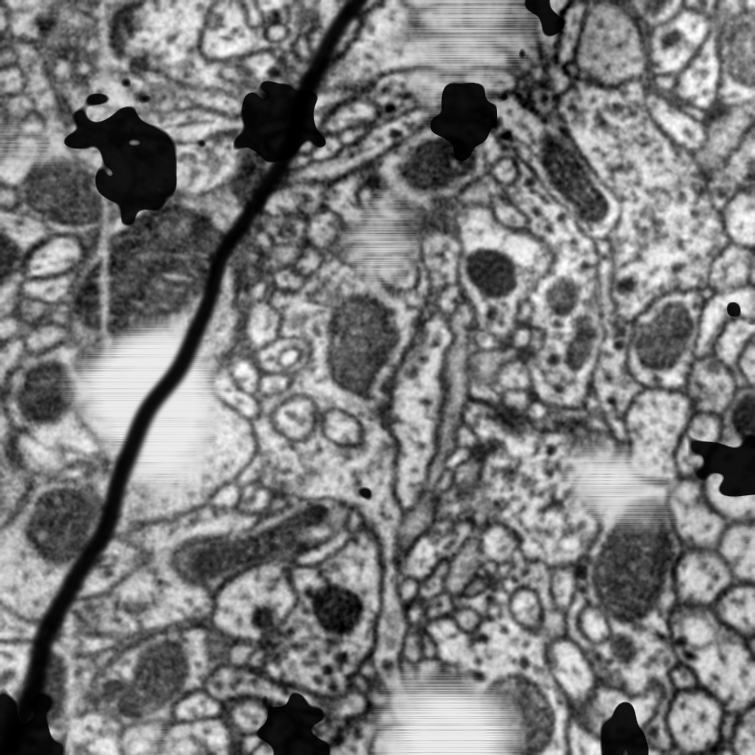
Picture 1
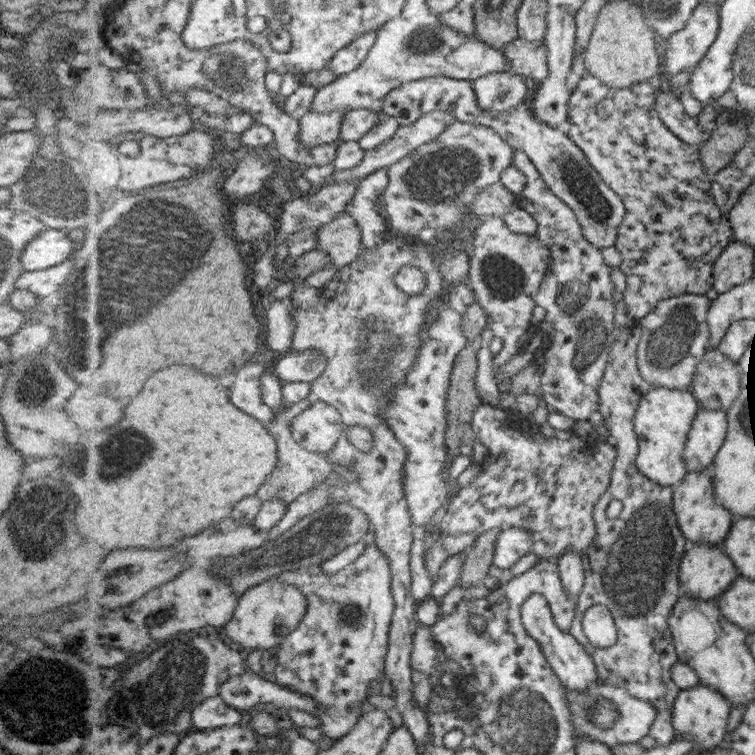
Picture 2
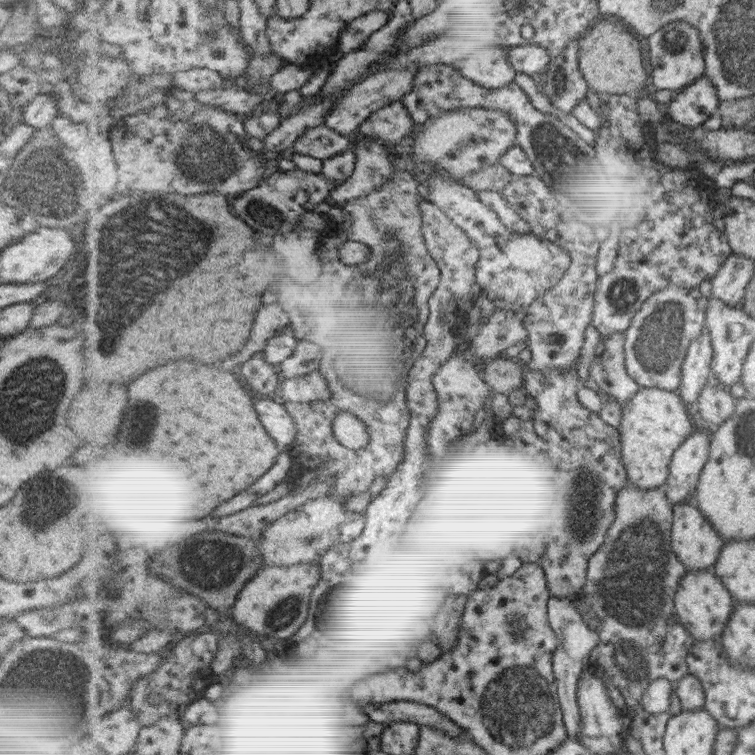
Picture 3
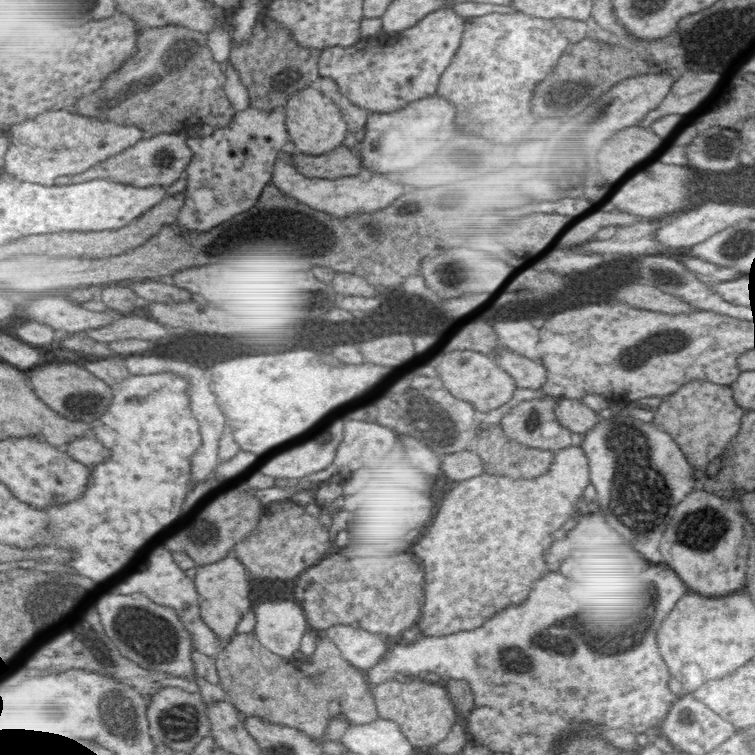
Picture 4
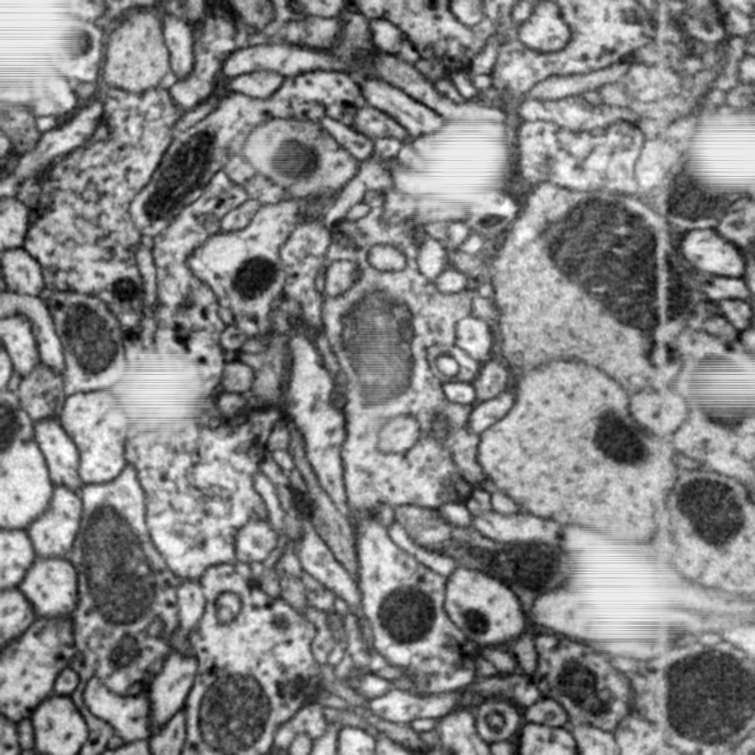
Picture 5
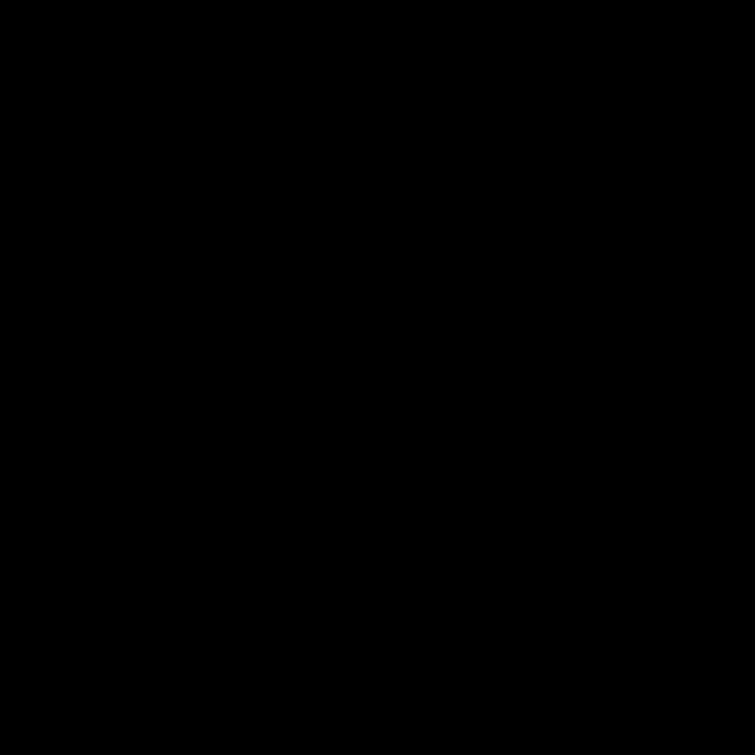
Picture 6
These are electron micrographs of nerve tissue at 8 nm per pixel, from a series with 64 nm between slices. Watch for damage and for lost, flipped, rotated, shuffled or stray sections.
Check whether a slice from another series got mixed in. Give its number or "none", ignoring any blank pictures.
4

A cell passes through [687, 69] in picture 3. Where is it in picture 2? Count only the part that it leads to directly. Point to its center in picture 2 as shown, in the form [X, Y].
[685, 50]

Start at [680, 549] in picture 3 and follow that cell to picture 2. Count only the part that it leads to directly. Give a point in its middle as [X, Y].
[703, 519]

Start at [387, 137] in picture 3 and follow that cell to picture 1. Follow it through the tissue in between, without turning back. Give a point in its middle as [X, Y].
[357, 112]

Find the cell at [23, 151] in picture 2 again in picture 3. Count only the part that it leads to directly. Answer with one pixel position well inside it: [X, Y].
[6, 152]

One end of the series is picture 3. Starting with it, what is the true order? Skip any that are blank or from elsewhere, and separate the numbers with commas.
3, 5, 1, 2

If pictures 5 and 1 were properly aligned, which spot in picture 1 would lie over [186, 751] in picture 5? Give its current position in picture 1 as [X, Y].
[563, 749]

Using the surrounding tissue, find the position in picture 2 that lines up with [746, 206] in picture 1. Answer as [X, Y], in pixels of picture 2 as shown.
[750, 208]

